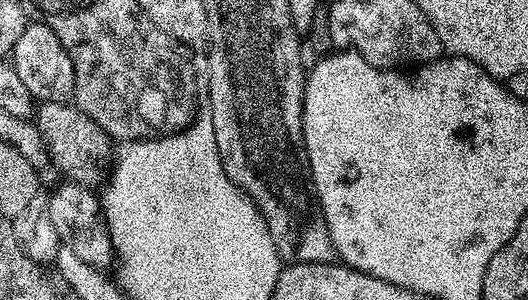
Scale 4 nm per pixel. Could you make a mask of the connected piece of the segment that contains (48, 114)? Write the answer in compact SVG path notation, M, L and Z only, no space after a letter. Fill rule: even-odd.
M62 101L43 102L35 110L34 120L48 148L48 156L61 174L75 184L95 186L100 177L100 164L109 160L108 133L102 131L102 127L98 127L98 123L94 123L94 119L86 116L75 104Z

